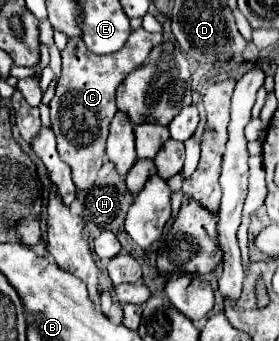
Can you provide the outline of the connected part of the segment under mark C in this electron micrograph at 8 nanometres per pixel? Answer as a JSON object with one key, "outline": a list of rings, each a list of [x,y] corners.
{"outline":[[[143,28],[133,30],[127,44],[115,52],[97,56],[89,52],[81,38],[69,38],[63,56],[63,74],[57,82],[55,96],[49,104],[53,132],[57,136],[57,152],[61,160],[71,166],[73,182],[77,190],[89,190],[97,178],[99,168],[105,160],[105,140],[109,134],[109,124],[117,112],[115,90],[127,78],[129,72],[143,66],[151,48],[163,42],[161,34],[149,34]]]}

